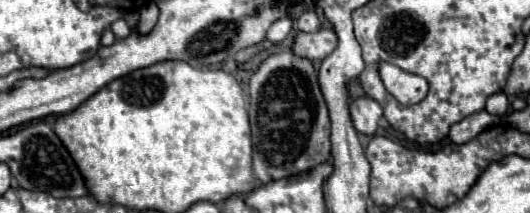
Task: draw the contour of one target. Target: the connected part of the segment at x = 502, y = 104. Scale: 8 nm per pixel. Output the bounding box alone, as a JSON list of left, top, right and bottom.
[485,93,509,117]

